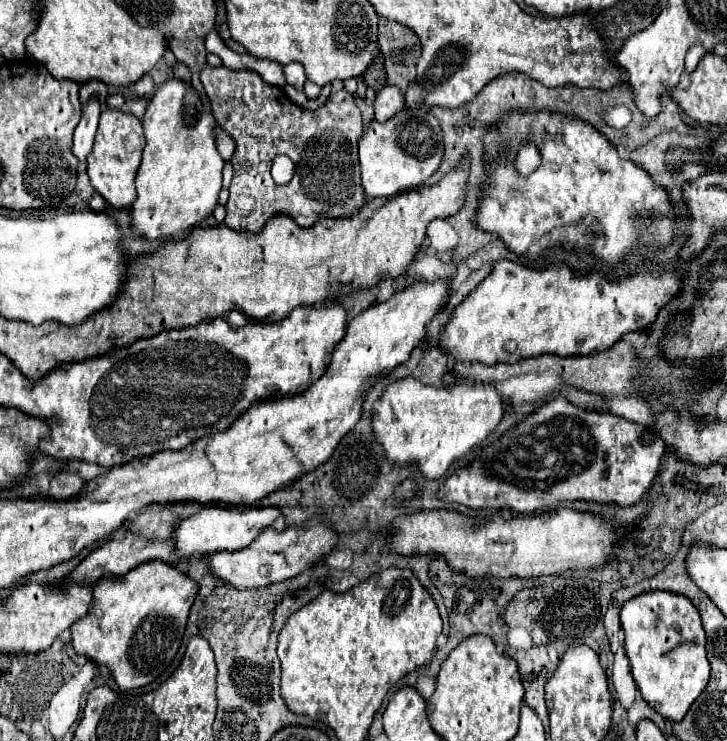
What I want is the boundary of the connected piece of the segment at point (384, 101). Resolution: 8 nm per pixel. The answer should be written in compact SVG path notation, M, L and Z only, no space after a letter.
M387 85L377 93L375 119L387 121L387 117L393 117L395 113L399 113L399 109L403 109L403 105L405 105L405 95L401 93L401 89Z

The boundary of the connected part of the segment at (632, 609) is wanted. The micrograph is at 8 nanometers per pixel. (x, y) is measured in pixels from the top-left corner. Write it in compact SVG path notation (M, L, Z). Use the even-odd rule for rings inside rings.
M649 591L627 601L621 609L625 653L643 699L665 719L681 721L691 703L709 683L705 631L695 605L671 591Z

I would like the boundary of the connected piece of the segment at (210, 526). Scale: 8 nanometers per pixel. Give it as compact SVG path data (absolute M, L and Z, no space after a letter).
M205 507L199 513L183 519L177 529L173 531L173 555L179 559L189 559L195 555L211 555L215 551L237 551L247 547L261 529L275 523L279 517L277 509L249 509L243 513L227 511L221 507Z

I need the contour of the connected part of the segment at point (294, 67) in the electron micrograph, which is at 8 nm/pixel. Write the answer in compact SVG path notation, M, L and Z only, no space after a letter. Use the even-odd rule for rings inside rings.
M289 63L289 65L285 65L285 67L283 67L283 75L285 75L285 81L287 81L289 85L293 85L297 91L301 91L303 85L305 85L305 81L307 81L307 77L305 77L305 73L303 73L303 65L299 65L299 63Z

